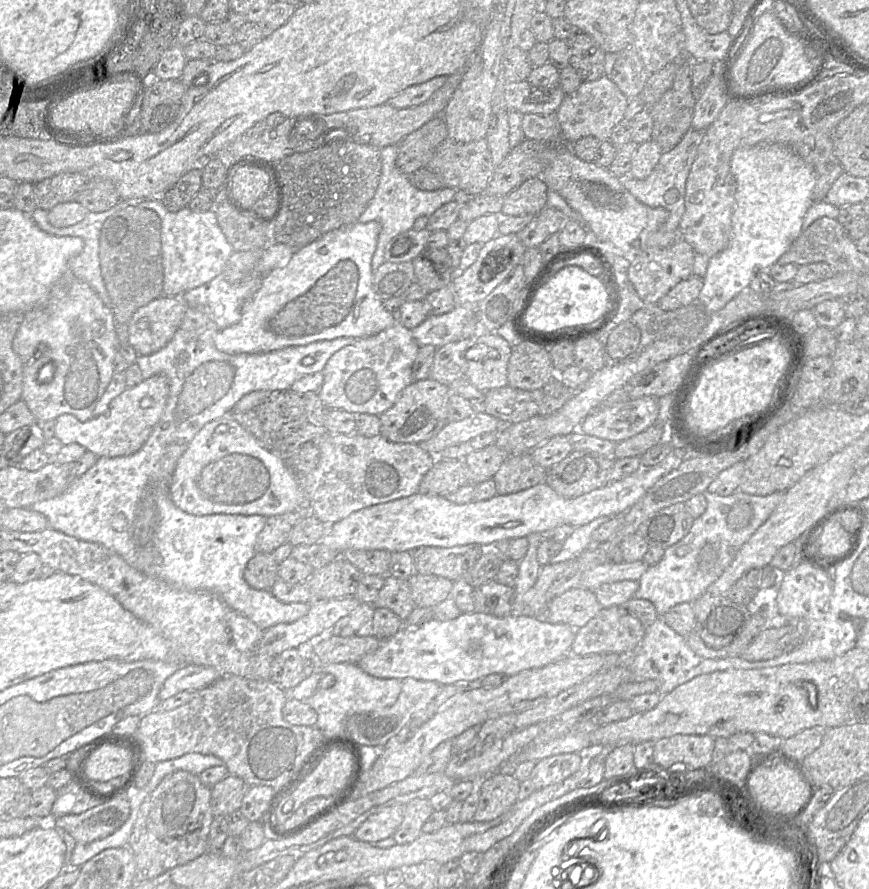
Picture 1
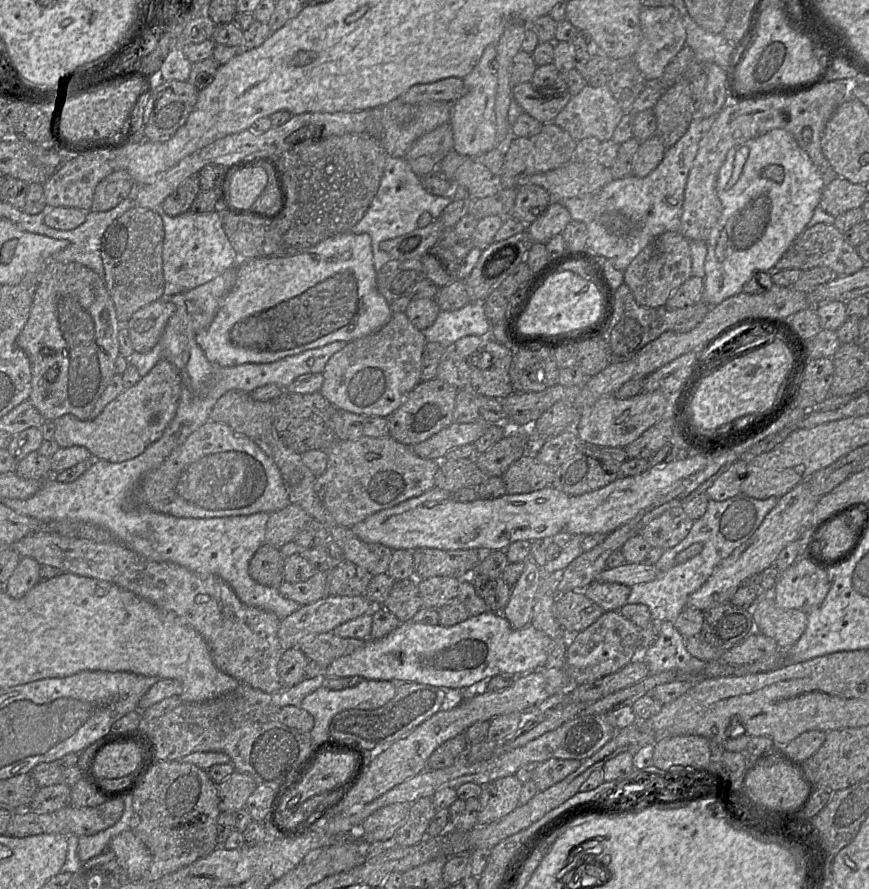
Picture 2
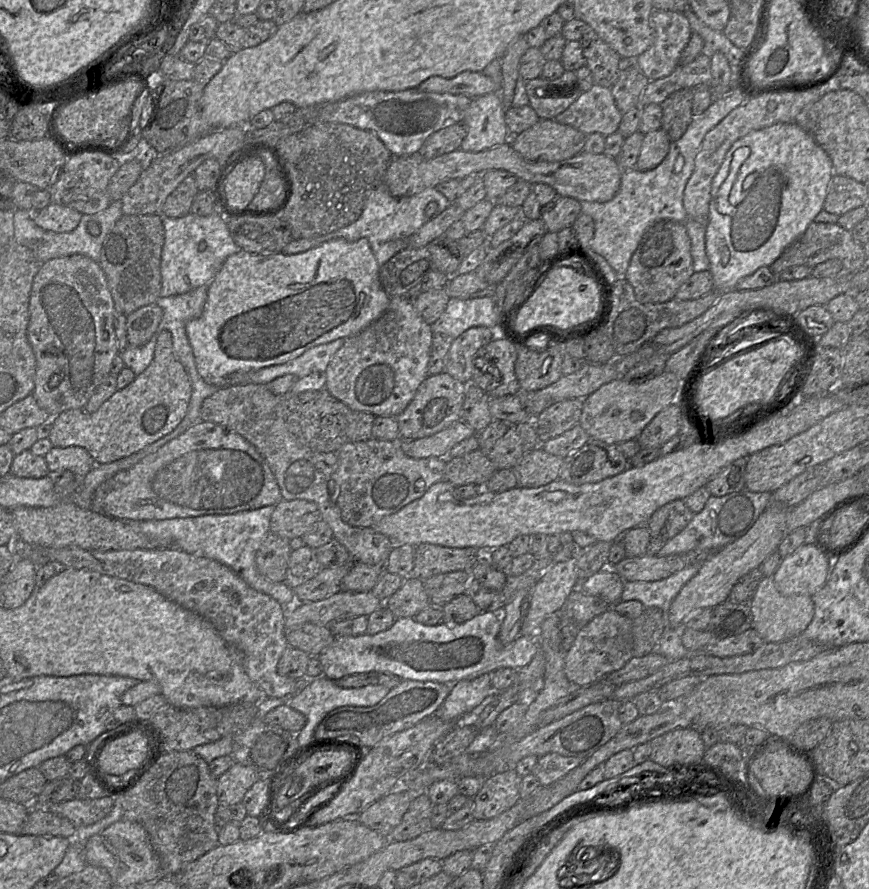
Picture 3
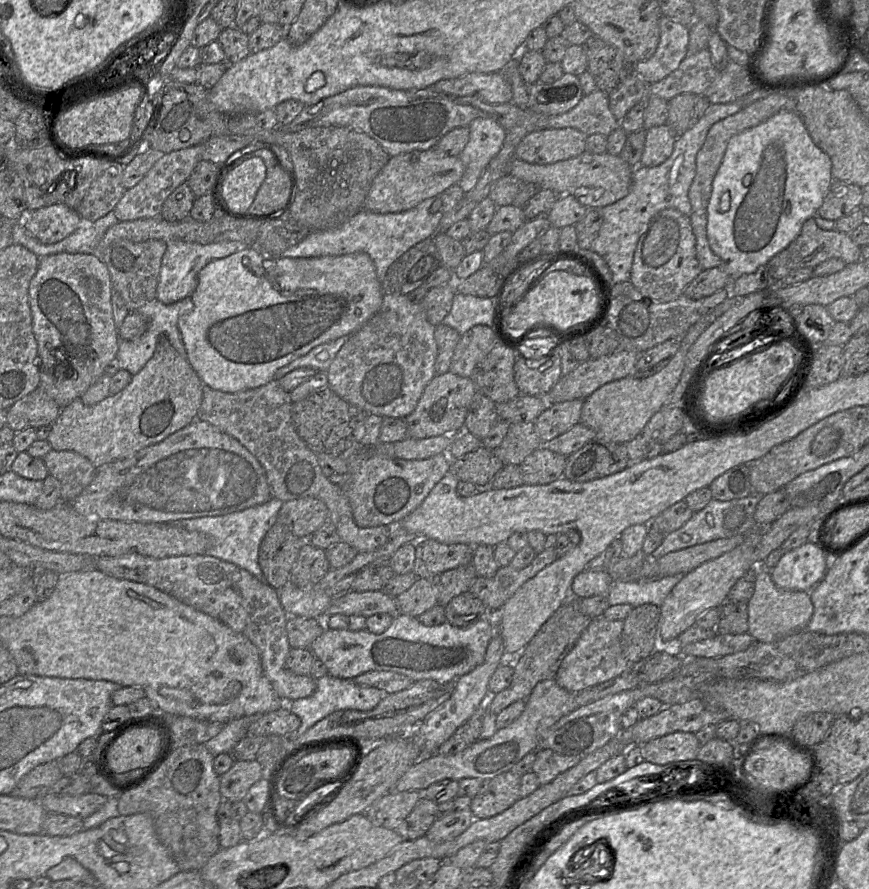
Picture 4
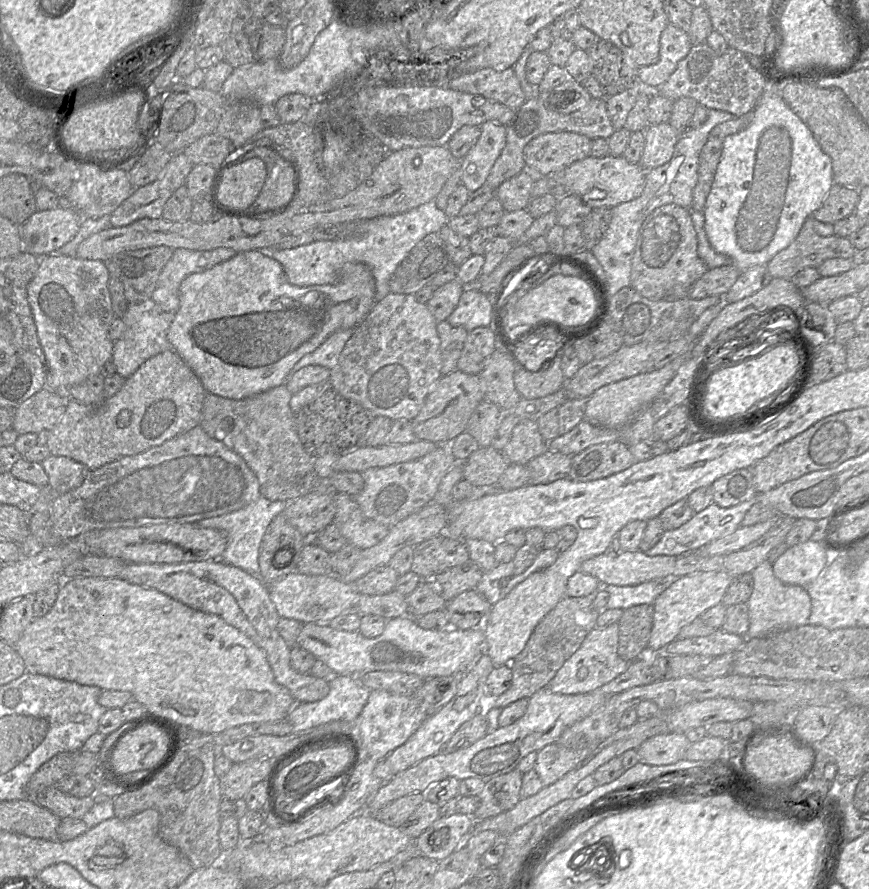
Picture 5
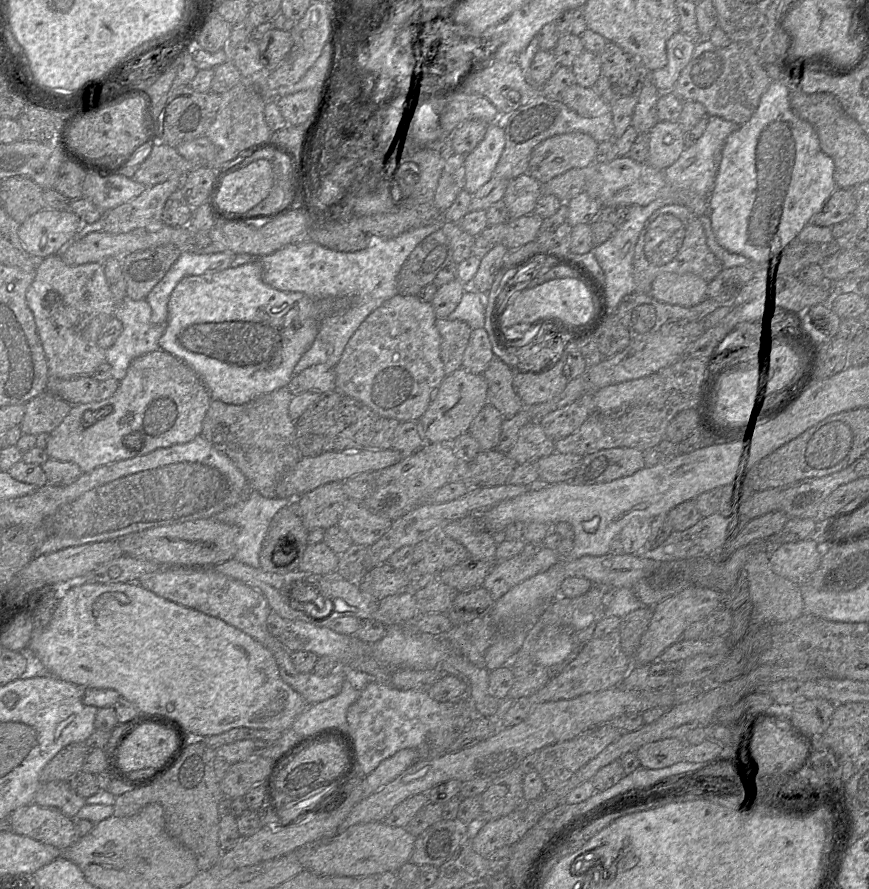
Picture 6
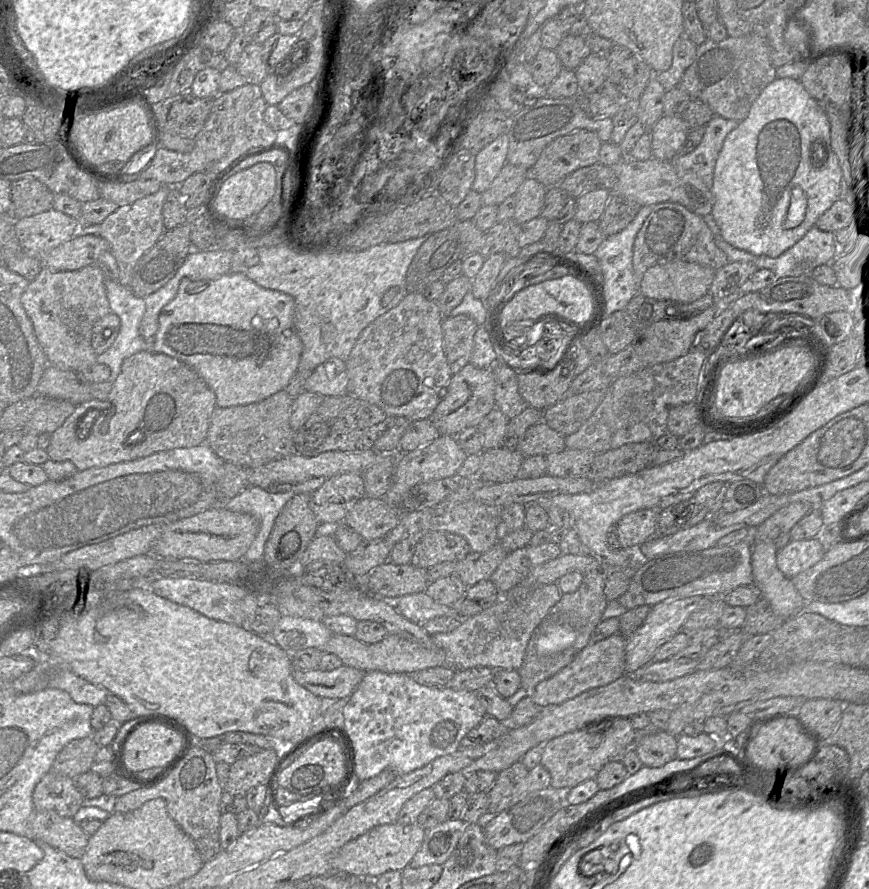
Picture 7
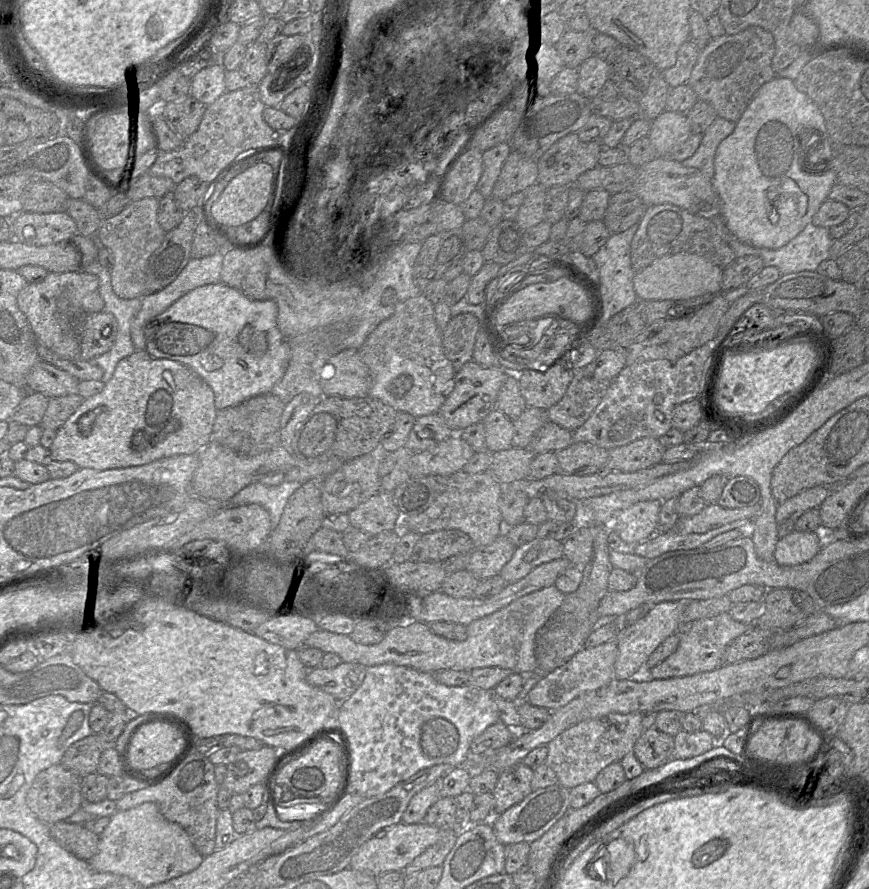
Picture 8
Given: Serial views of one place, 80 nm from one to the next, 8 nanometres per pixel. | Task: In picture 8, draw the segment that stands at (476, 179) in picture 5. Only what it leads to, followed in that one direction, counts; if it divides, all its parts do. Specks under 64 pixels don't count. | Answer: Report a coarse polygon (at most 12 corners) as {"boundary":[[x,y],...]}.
{"boundary":[[503,142],[482,153],[477,191],[485,198],[511,151]]}

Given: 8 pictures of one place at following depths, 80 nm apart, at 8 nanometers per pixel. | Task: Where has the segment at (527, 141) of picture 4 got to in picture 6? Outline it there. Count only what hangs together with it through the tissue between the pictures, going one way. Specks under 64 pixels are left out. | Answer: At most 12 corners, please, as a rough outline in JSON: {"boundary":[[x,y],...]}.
{"boundary":[[555,135],[532,152],[527,173],[541,185],[595,162],[598,142]]}

